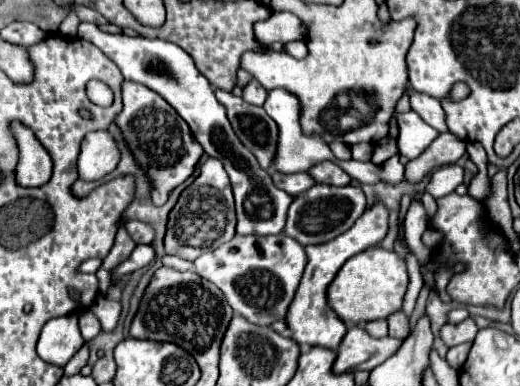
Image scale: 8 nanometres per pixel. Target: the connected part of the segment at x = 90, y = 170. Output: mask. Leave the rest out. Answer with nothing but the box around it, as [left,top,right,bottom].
[77,131,119,181]

